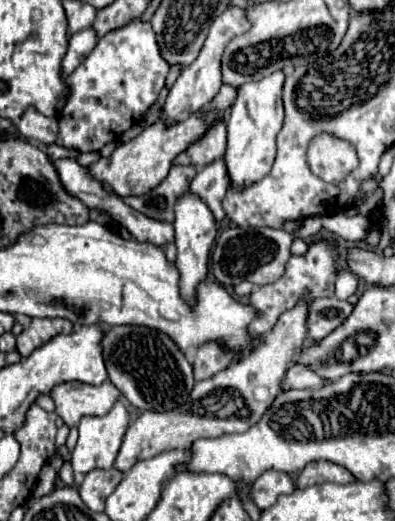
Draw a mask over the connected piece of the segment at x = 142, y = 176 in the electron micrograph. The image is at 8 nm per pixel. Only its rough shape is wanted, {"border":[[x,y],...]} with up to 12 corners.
{"border":[[223,84],[207,110],[157,120],[89,166],[119,196],[149,192],[173,158],[225,120],[237,88]]}

